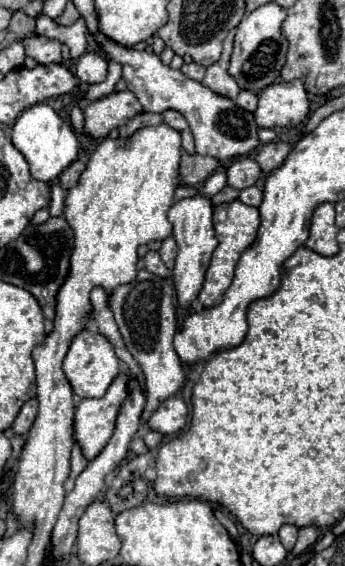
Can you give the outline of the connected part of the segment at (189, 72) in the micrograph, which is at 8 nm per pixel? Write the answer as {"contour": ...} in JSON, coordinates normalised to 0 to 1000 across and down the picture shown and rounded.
{"contour":[[[568,110],[533,113],[533,117],[522,120],[522,127],[528,127],[533,134],[545,134],[545,138],[568,141],[568,145],[580,145],[580,141],[591,138],[591,117],[580,117],[580,113],[568,113]]]}

